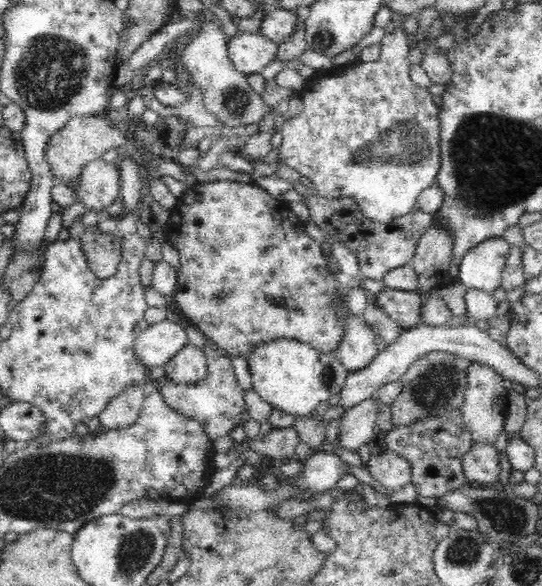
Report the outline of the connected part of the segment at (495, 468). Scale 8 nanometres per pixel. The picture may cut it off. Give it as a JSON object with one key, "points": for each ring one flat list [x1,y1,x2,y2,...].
{"points":[[494,446,475,447,464,456,463,472,468,483,489,486,499,481,500,454]]}

